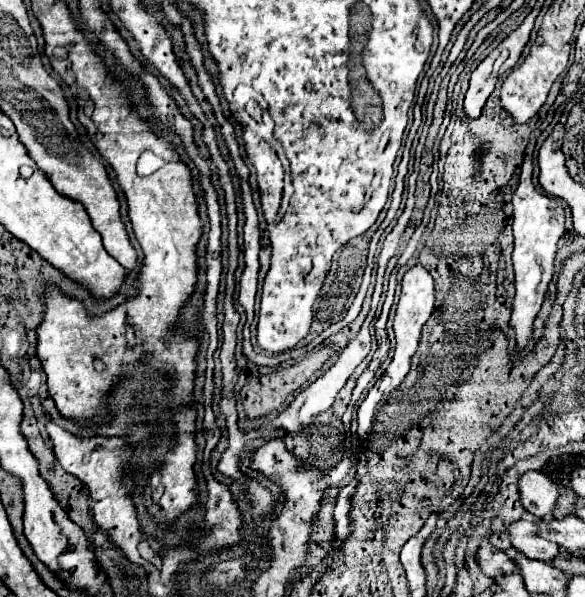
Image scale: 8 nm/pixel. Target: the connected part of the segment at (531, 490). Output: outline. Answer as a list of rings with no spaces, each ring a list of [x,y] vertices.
[[[525,472],[519,480],[521,502],[527,512],[537,518],[545,518],[553,514],[559,498],[557,486],[543,472]]]

